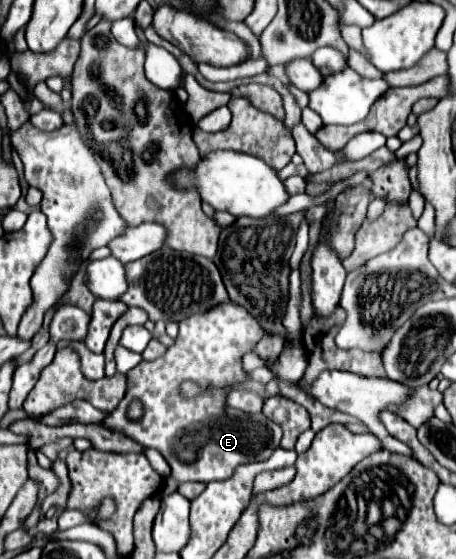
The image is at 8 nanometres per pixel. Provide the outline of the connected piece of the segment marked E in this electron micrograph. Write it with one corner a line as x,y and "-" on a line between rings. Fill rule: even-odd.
228,300
208,312
196,312
196,316
184,318
180,322
180,334
164,356
152,362
142,360
126,374
126,396
100,424
120,428
124,436
132,436
140,446
154,448
166,458
172,472
164,480
162,496
176,492
184,482
226,480
236,466
266,460
280,446
282,430
278,424
262,414
244,414
224,404
228,387
250,380
250,374
242,370
242,356
252,352
262,336
256,334
254,316
-
188,380
200,384
204,396
184,398
180,384
-
132,400
144,404
144,418
140,422
130,422
124,416

